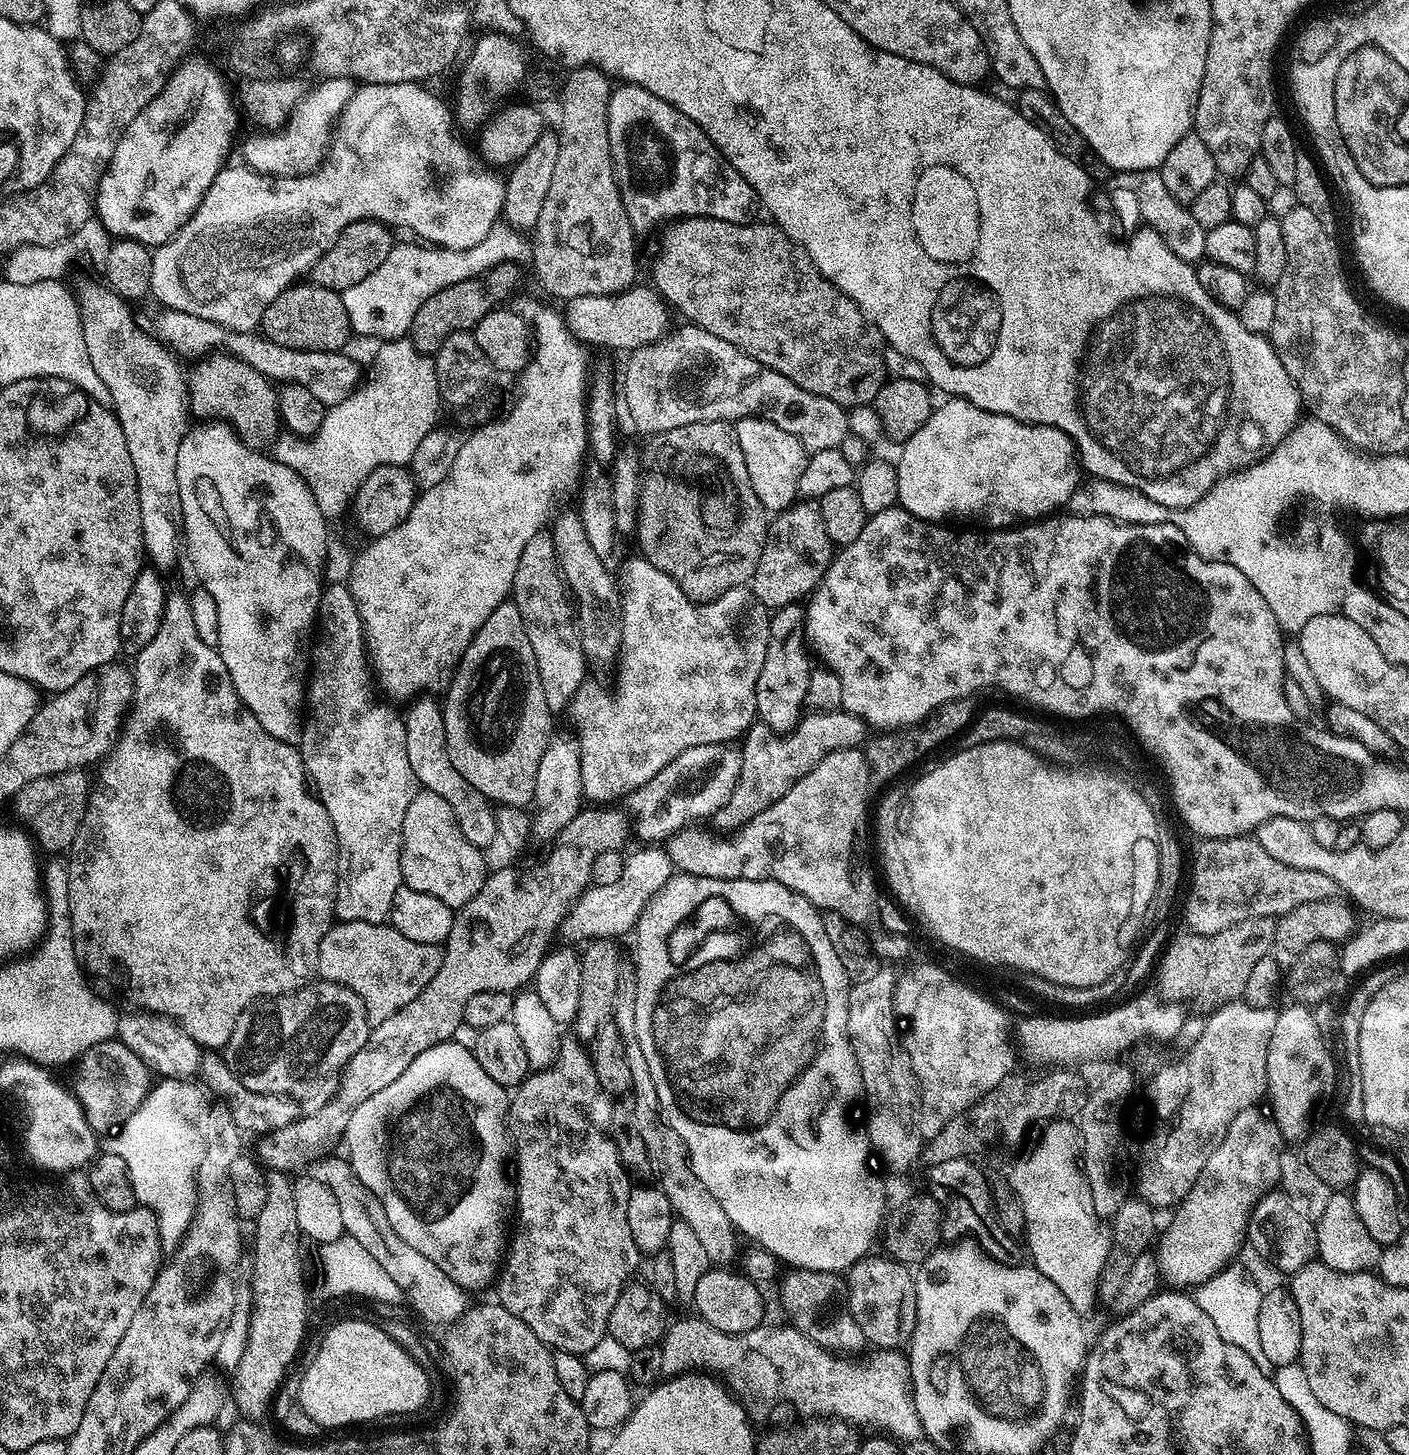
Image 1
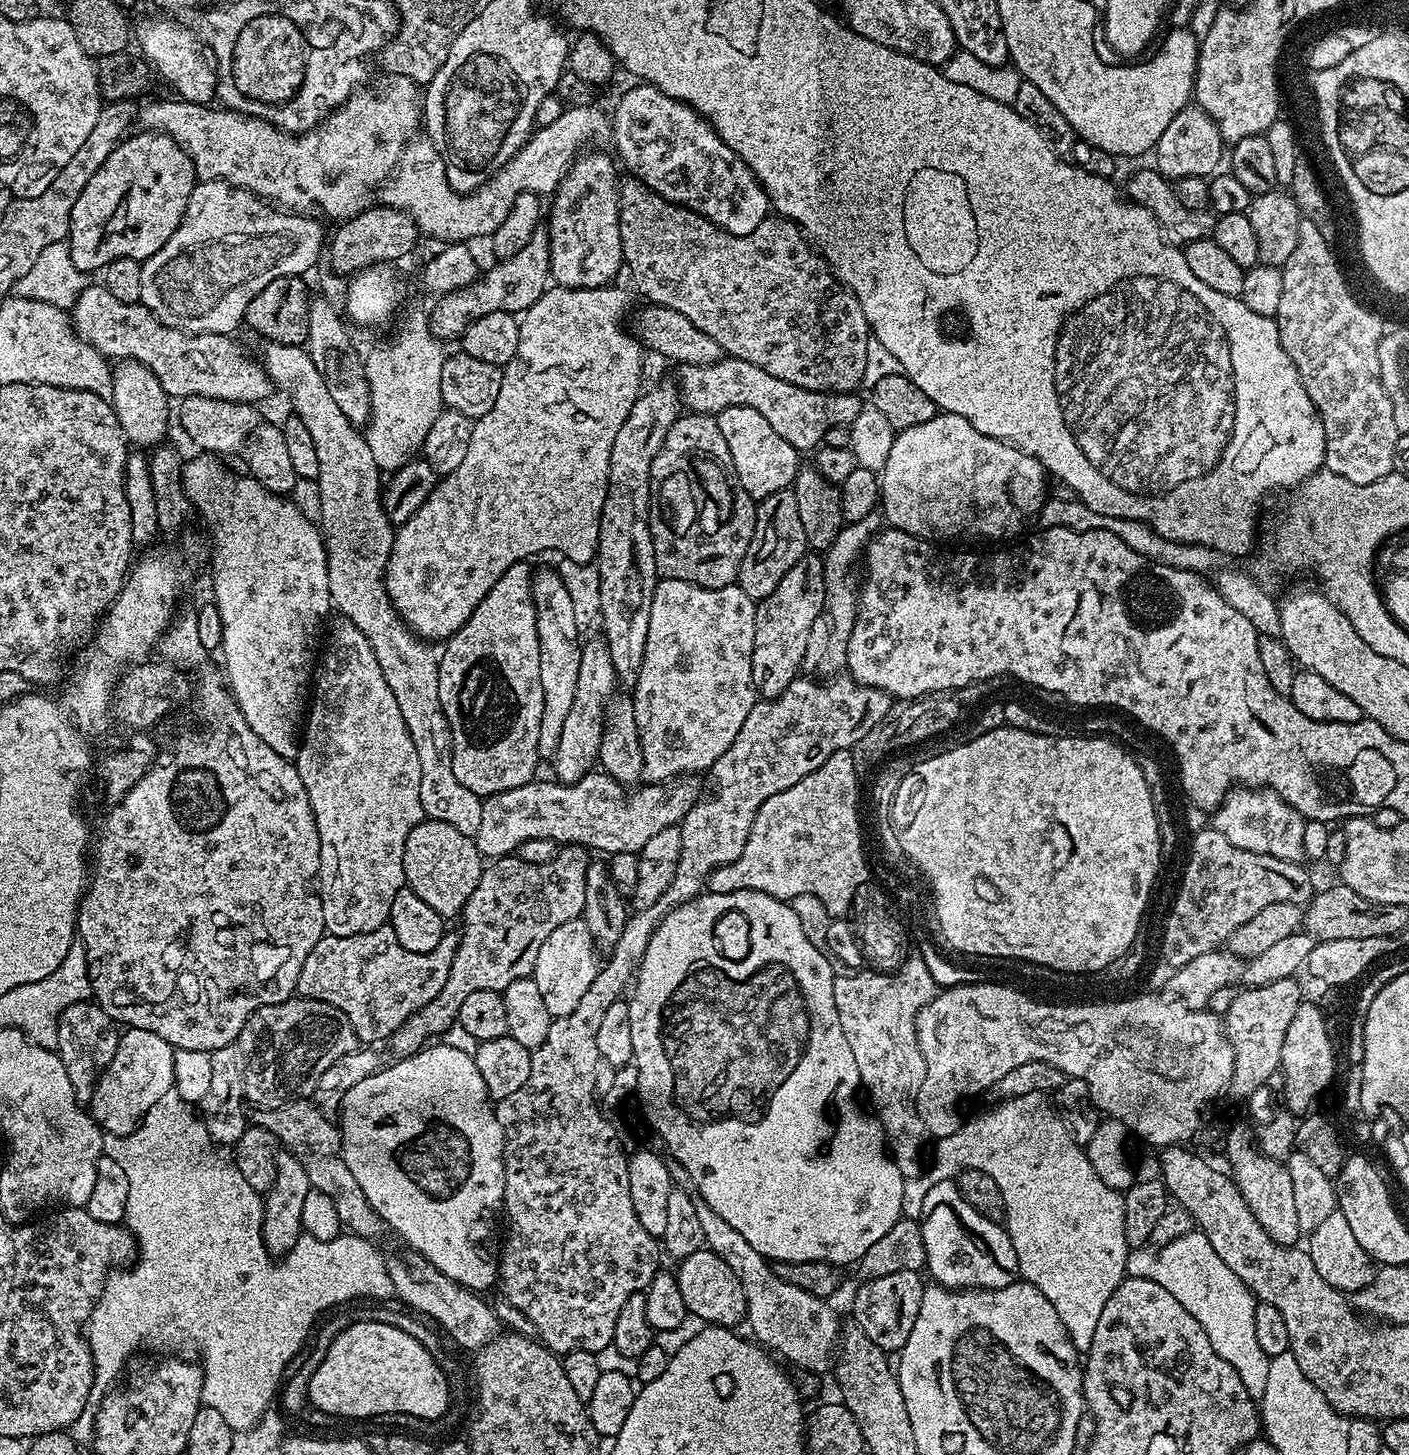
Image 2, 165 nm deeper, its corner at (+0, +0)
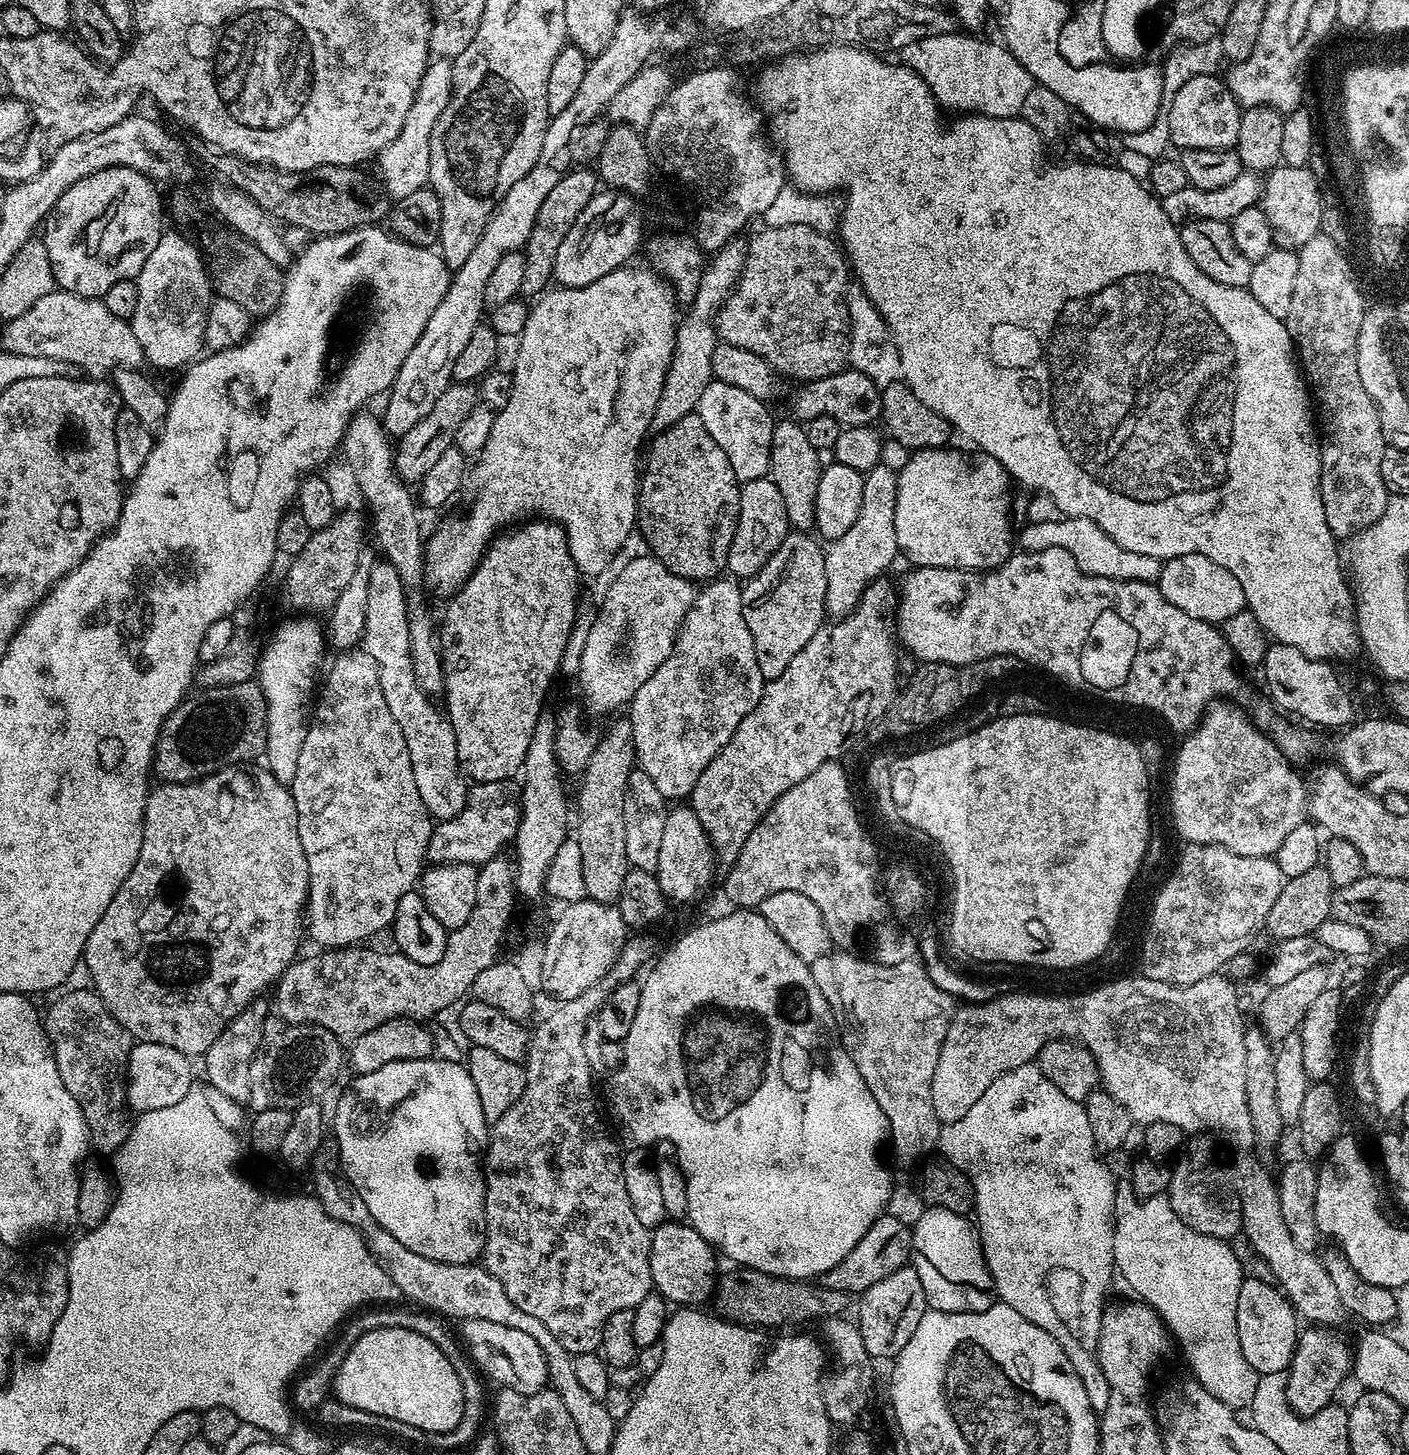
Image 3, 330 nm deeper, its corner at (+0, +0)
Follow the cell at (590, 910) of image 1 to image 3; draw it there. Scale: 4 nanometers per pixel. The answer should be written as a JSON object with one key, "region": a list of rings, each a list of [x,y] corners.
{"region":[[[673,807],[666,818],[666,830],[662,834],[662,846],[658,850],[658,866],[655,871],[656,881],[662,886],[664,895],[669,901],[676,903],[677,900],[680,904],[694,899],[703,888],[711,886],[716,868],[718,869],[716,851],[712,848],[706,830],[702,830],[702,822],[698,822],[692,807]]]}

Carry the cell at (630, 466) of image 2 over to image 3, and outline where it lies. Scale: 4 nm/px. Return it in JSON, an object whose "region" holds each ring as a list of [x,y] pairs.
{"region":[[[742,238],[729,241],[707,261],[704,272],[699,278],[698,290],[687,305],[688,312],[679,319],[675,334],[674,354],[659,395],[652,419],[653,431],[664,431],[682,418],[691,415],[701,400],[702,391],[713,380],[712,356],[718,343],[715,318],[721,306],[735,288],[745,264],[747,241]]]}

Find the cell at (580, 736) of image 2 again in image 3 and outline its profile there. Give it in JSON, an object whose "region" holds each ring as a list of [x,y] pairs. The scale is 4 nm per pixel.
{"region":[[[651,554],[636,556],[629,564],[620,568],[620,573],[608,584],[604,592],[604,601],[600,604],[600,613],[595,614],[589,626],[586,646],[583,647],[582,662],[578,682],[580,692],[584,695],[583,707],[593,712],[596,716],[604,716],[615,708],[631,705],[634,694],[670,658],[672,647],[676,644],[676,635],[680,632],[680,624],[685,614],[692,609],[696,601],[698,588],[693,581],[682,578],[656,559]]]}

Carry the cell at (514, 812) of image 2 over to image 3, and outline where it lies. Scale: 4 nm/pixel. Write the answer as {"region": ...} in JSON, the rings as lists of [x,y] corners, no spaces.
{"region":[[[507,780],[473,783],[468,789],[466,806],[454,818],[439,821],[433,827],[428,843],[427,859],[432,864],[485,864],[487,860],[501,855],[504,847],[516,839],[520,825],[521,801],[518,792]]]}

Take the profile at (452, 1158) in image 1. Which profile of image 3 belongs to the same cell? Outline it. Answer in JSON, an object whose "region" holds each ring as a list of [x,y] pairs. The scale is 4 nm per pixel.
{"region":[[[429,1058],[418,1061],[392,1061],[373,1073],[362,1073],[355,1077],[352,1085],[344,1092],[344,1097],[336,1104],[336,1117],[331,1117],[330,1124],[336,1127],[334,1139],[336,1149],[340,1152],[338,1161],[342,1169],[343,1179],[352,1185],[352,1189],[366,1202],[366,1210],[378,1223],[402,1246],[414,1250],[414,1254],[422,1254],[431,1260],[447,1264],[475,1264],[484,1254],[484,1173],[482,1157],[490,1139],[490,1121],[482,1114],[482,1102],[478,1102],[478,1090],[474,1090],[474,1082],[470,1078],[467,1067],[463,1063],[455,1064],[452,1060],[436,1060]]]}

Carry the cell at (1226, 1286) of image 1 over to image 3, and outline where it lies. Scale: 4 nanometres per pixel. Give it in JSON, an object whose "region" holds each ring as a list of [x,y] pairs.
{"region":[[[1120,1186],[1116,1190],[1116,1225],[1114,1226],[1114,1268],[1133,1288],[1139,1299],[1152,1305],[1159,1316],[1164,1317],[1168,1331],[1180,1339],[1184,1356],[1192,1367],[1191,1375],[1218,1402],[1233,1410],[1247,1409],[1254,1398],[1257,1374],[1242,1358],[1242,1346],[1238,1346],[1238,1290],[1246,1279],[1246,1272],[1240,1269],[1233,1245],[1226,1240],[1202,1234],[1174,1214],[1168,1205],[1167,1195],[1155,1196],[1143,1201],[1133,1194],[1131,1187]]]}

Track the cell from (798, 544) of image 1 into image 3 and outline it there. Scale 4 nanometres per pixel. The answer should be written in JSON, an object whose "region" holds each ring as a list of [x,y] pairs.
{"region":[[[771,478],[746,480],[740,484],[740,513],[730,542],[727,571],[733,577],[751,578],[757,576],[766,562],[782,546],[787,538],[790,525],[786,518],[786,506],[782,503],[782,493],[774,486]]]}

